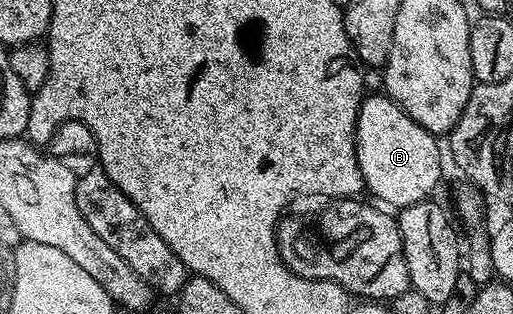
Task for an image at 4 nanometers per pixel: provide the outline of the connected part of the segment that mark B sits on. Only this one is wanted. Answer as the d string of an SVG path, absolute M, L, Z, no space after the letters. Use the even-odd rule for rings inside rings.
M369 93L362 98L361 112L357 114L357 160L368 194L371 193L375 198L390 203L394 209L426 202L441 179L441 151L437 148L437 143L438 136L411 121L411 117L407 117L401 106L388 95Z

